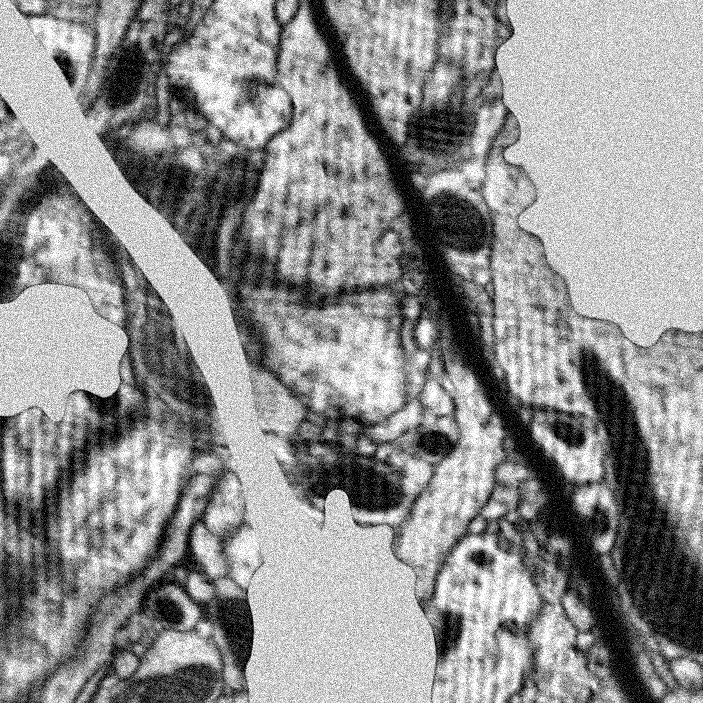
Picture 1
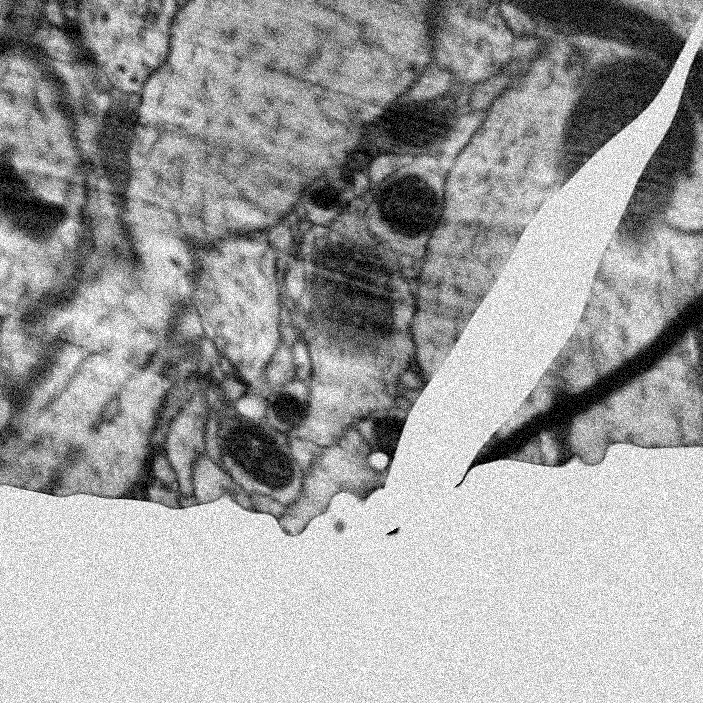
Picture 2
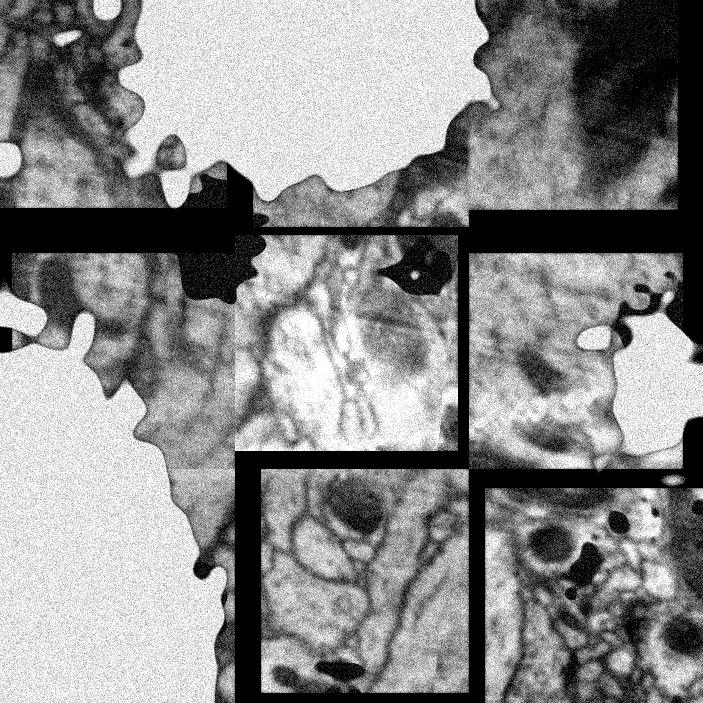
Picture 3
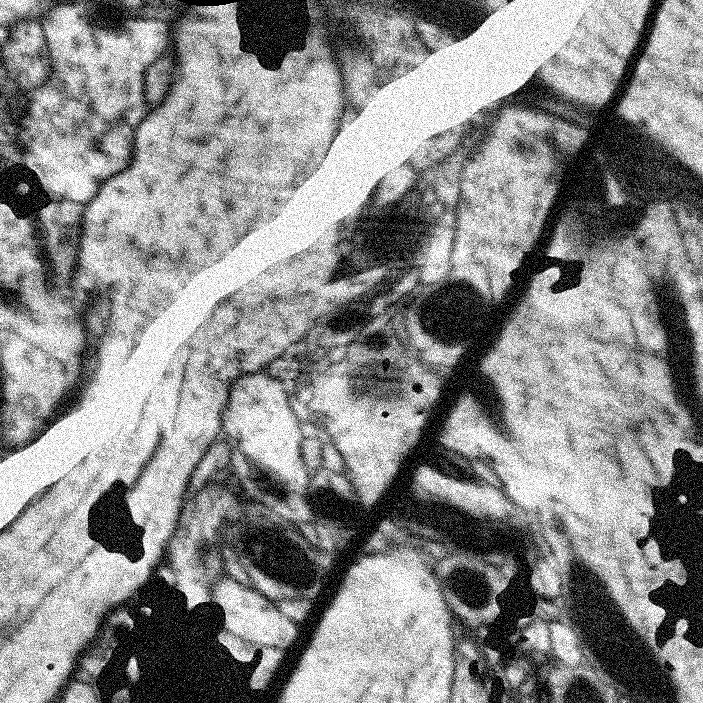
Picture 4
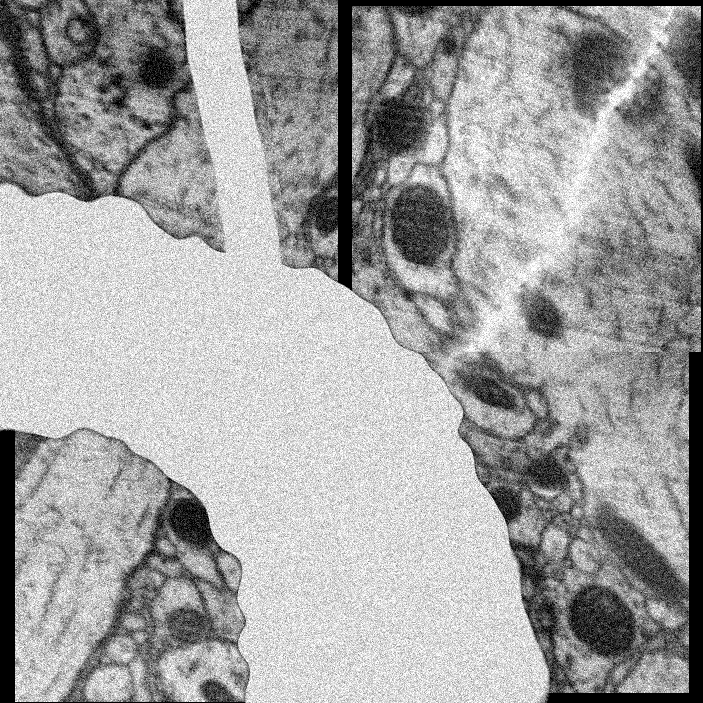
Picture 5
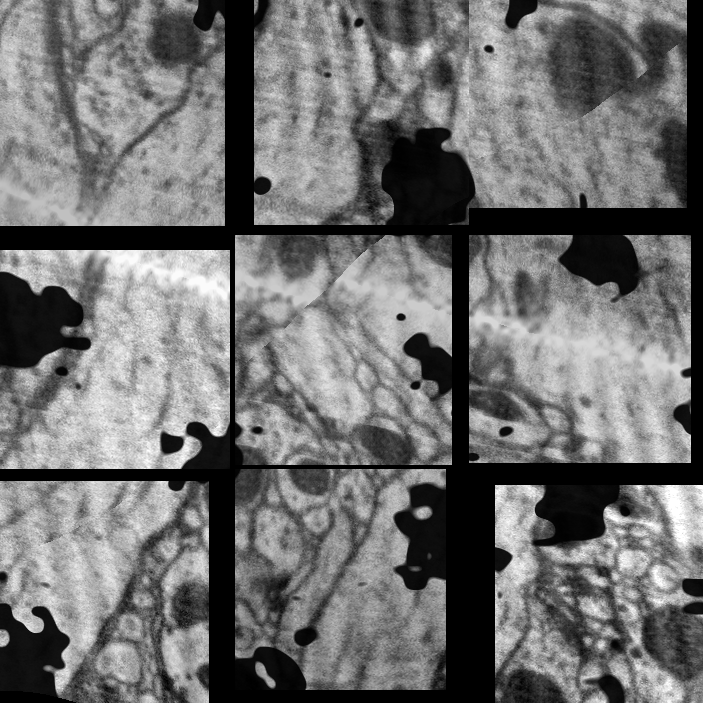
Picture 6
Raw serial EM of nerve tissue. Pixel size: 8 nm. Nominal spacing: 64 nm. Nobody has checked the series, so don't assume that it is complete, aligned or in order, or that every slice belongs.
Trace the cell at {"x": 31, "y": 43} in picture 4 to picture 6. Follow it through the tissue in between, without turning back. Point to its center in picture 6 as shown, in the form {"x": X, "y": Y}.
{"x": 89, "y": 28}

